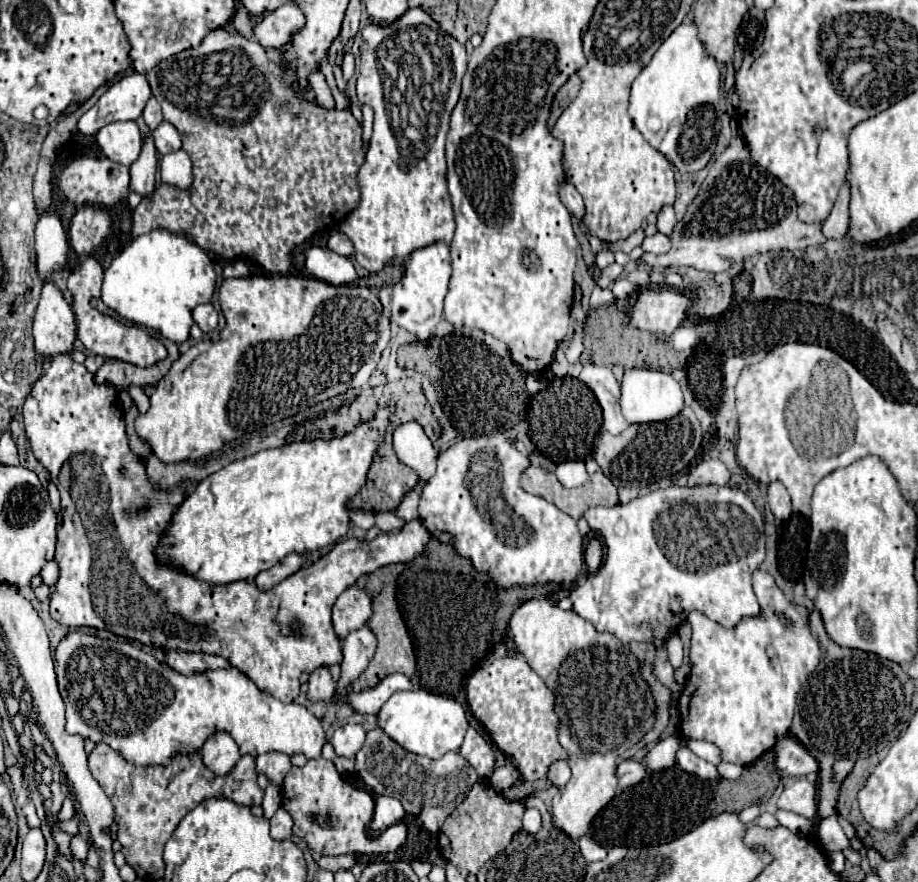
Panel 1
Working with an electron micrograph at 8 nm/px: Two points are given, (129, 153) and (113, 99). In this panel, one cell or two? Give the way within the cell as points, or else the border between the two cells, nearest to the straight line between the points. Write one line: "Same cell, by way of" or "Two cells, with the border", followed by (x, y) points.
Two cells, with the border (93, 140), (94, 136), (101, 129), (103, 129), (103, 127), (106, 127), (111, 123), (117, 123), (117, 121), (136, 121)

